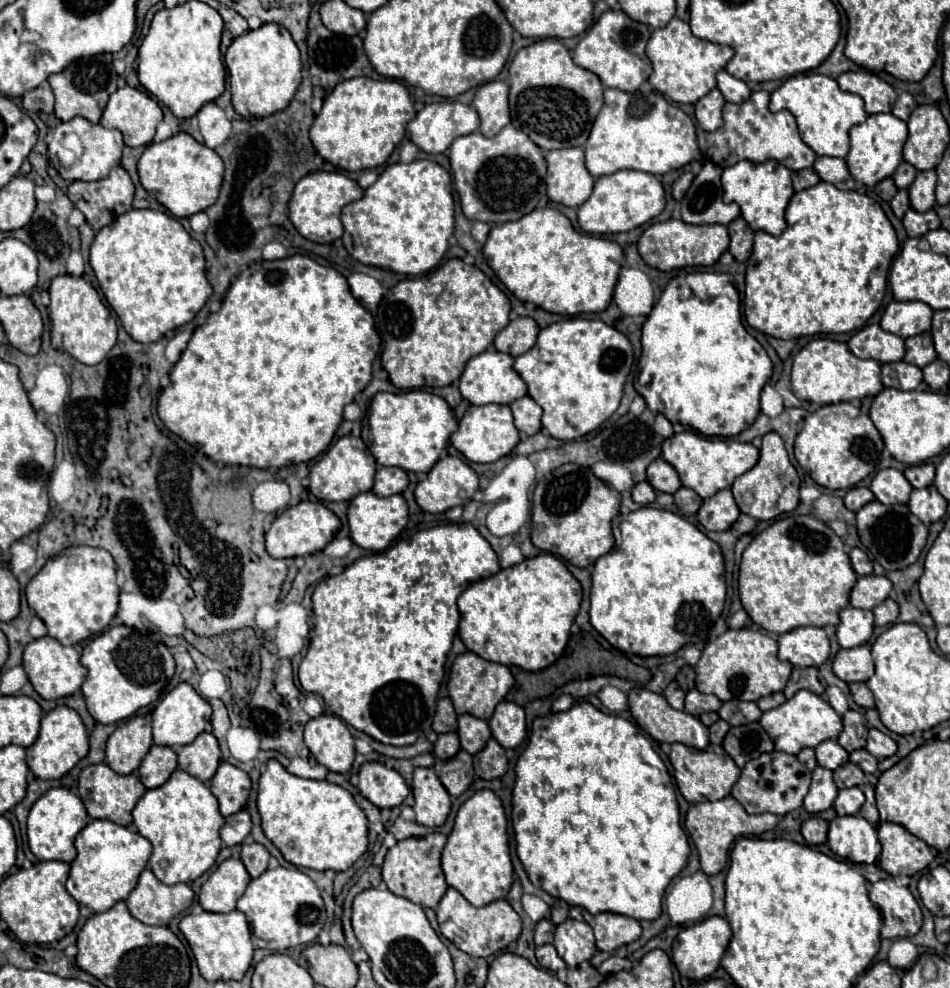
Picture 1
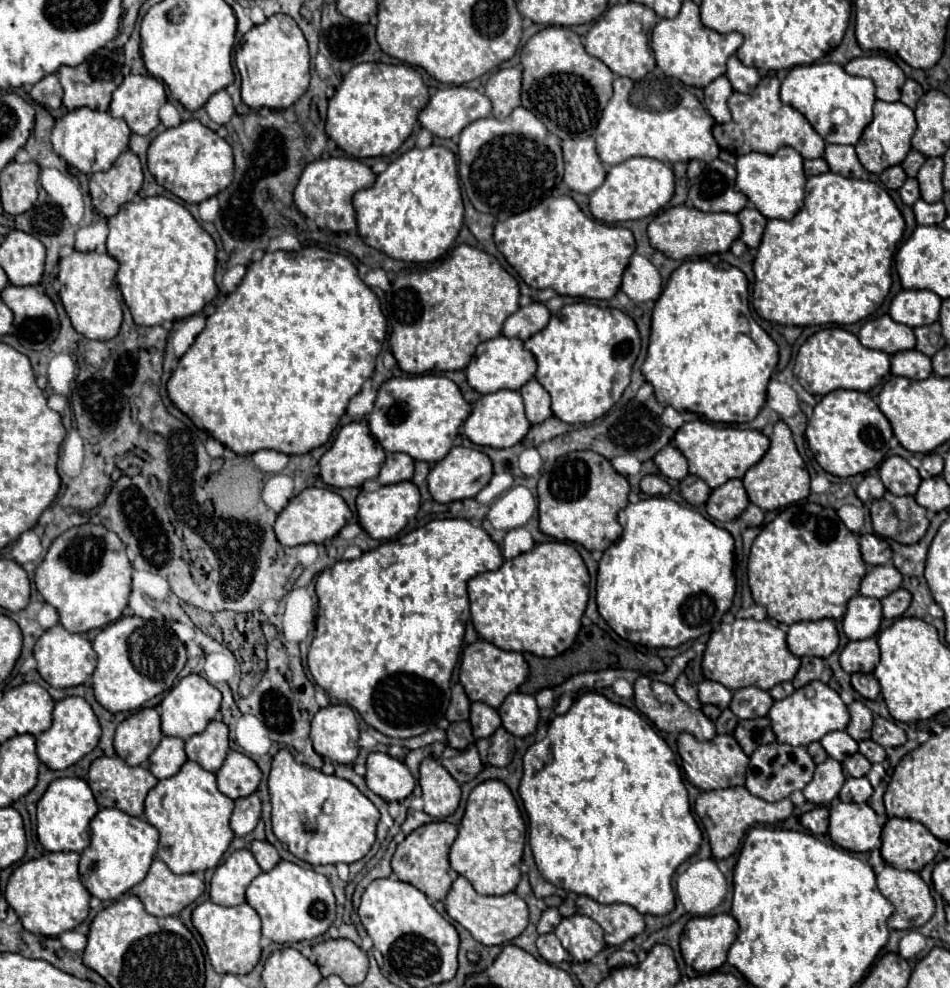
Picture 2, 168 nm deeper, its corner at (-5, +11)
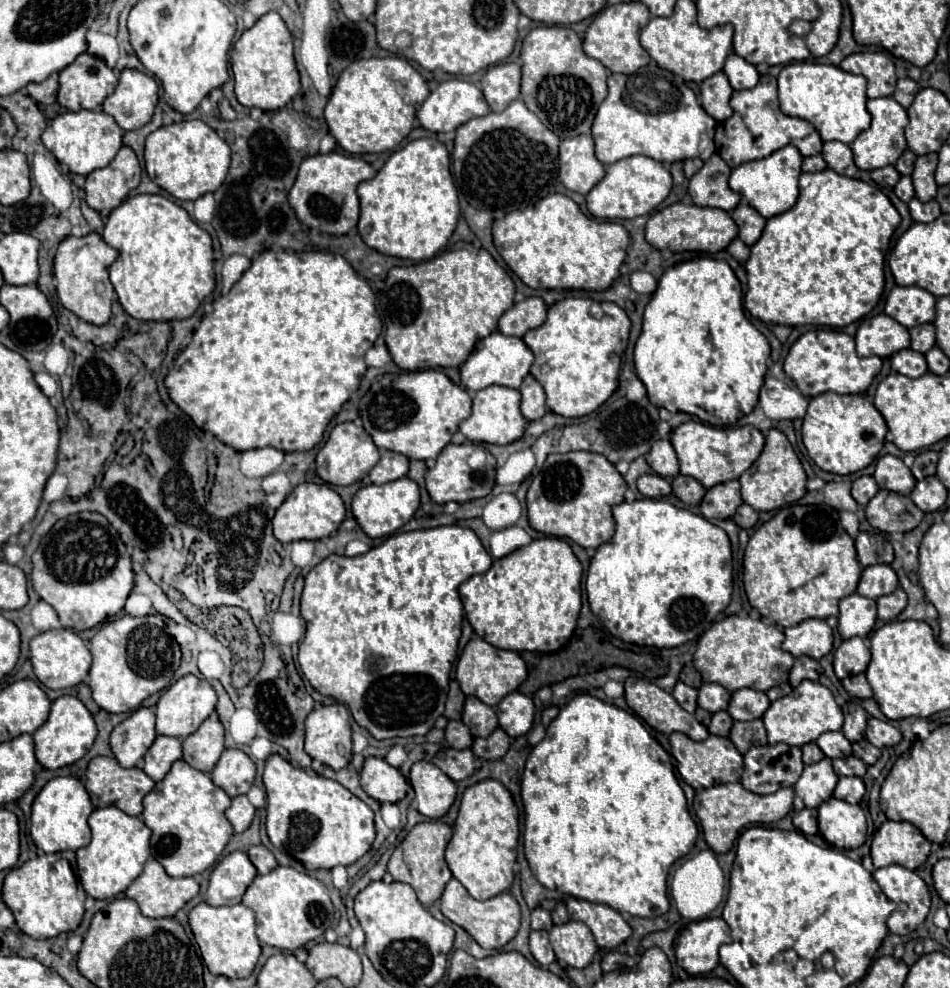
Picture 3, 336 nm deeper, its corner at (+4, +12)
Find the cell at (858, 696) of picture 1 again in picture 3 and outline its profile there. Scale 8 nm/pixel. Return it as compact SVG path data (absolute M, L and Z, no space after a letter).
M856 674L856 676L848 676L842 680L844 690L854 696L854 698L872 698L872 688L866 680L866 674Z

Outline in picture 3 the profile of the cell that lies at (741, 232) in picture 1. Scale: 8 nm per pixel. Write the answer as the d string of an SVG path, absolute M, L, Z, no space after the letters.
M746 202L738 204L738 206L730 212L730 216L732 216L732 220L738 224L738 238L740 238L746 246L752 246L752 244L760 238L766 220L764 220L752 206L748 206Z

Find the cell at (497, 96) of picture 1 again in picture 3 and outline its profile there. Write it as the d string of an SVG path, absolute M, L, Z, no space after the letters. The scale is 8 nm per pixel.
M510 62L488 68L480 80L480 88L490 110L502 112L520 94L520 66Z

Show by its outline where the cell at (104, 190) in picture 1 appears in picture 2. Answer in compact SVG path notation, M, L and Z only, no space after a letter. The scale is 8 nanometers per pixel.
M125 151L105 173L93 173L89 177L89 193L93 207L99 215L113 217L123 203L129 203L143 185L143 171L139 157L133 151Z

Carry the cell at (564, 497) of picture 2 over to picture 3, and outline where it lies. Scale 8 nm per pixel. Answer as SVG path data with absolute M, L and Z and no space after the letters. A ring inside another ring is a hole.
M566 452L550 454L542 470L534 476L526 504L528 520L536 532L556 538L570 538L582 548L598 548L614 534L612 506L624 500L626 482L602 454L594 452ZM566 482L566 498L564 498Z

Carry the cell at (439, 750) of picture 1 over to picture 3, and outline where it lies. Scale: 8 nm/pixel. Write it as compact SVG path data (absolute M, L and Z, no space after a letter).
M450 720L444 732L446 732L446 744L450 748L456 748L456 750L470 748L472 734L470 734L470 730L460 720Z

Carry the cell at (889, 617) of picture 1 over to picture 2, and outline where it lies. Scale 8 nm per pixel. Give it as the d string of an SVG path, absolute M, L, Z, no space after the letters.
M897 589L891 595L887 595L881 603L883 603L883 617L897 619L911 605L911 593L907 589Z

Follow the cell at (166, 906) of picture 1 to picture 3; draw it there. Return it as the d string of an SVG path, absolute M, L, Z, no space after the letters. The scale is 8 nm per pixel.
M148 860L144 864L142 874L126 890L126 896L136 900L142 914L148 918L172 918L196 894L198 894L198 882L194 878L172 878L156 860Z

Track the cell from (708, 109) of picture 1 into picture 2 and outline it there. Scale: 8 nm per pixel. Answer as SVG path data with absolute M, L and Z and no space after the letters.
M725 75L717 77L713 83L705 87L705 101L703 101L705 109L713 115L717 123L727 123L731 119L731 113L727 107L727 99L731 97L731 93L733 93L733 87Z

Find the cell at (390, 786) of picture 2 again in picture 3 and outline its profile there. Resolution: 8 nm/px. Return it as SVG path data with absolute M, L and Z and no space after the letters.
M368 756L364 760L360 772L360 786L370 798L378 802L392 802L392 804L402 800L410 788L406 778L398 772L398 768L390 766L388 762L376 756Z

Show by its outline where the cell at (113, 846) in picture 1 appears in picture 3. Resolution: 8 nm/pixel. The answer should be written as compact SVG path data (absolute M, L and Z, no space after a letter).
M116 806L96 808L88 818L88 826L92 830L92 840L86 848L76 850L78 878L88 896L98 900L114 898L122 894L142 872L142 866L150 856L152 832L140 818L128 816Z

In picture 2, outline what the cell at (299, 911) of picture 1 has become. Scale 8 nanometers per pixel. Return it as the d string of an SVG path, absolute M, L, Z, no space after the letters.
M281 861L275 869L255 877L247 887L247 903L261 917L263 935L281 945L295 945L299 941L315 939L327 933L335 921L335 895L329 879L313 869L303 869L289 861Z

